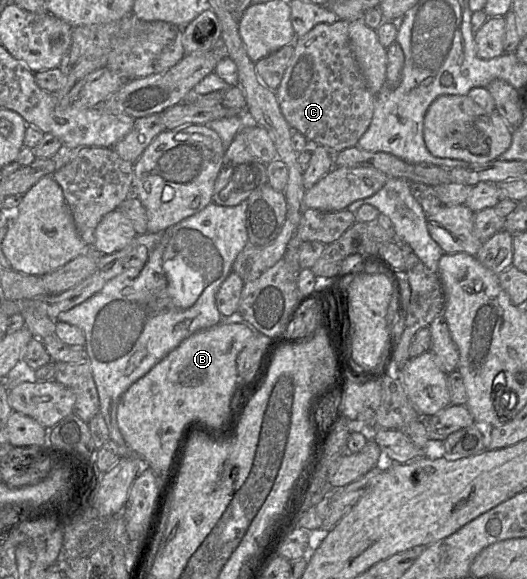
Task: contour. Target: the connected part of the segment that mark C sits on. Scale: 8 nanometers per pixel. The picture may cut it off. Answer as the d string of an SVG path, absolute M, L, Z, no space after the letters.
M348 22L318 24L293 42L294 52L276 96L282 115L293 129L306 137L311 146L322 145L333 153L357 146L367 130L374 110L375 96L368 90L351 48Z

